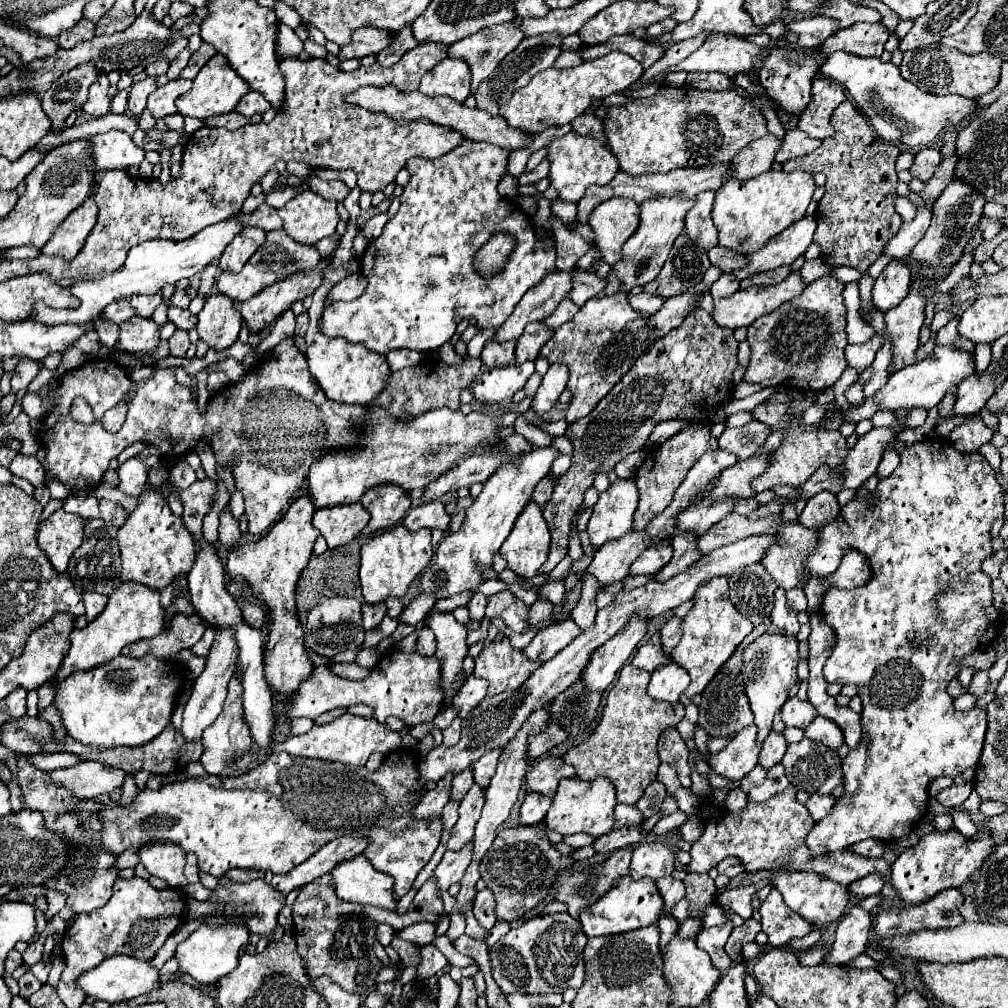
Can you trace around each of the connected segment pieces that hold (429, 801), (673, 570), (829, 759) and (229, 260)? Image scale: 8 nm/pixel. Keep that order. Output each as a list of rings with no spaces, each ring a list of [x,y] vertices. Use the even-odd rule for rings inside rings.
[[[454,774],[444,776],[442,780],[438,780],[438,786],[434,790],[424,790],[424,794],[420,796],[418,804],[412,808],[412,816],[414,820],[432,820],[432,818],[440,818],[442,808],[448,802],[448,790],[450,790],[450,782],[452,782]]]
[[[682,532],[678,536],[674,536],[674,540],[672,540],[672,548],[674,548],[672,560],[658,574],[654,574],[652,580],[654,582],[666,582],[672,576],[680,574],[682,570],[686,570],[690,564],[694,564],[700,558],[700,554],[694,550],[696,548],[694,540],[696,540],[696,536],[690,534],[690,532]]]
[[[810,738],[790,744],[782,764],[786,768],[786,778],[808,794],[830,794],[844,782],[842,762],[836,752]]]
[[[246,226],[246,230],[242,230],[242,234],[238,234],[238,238],[230,242],[230,246],[226,246],[218,262],[220,268],[230,272],[240,272],[242,266],[248,262],[248,258],[262,246],[264,236],[266,232],[262,228]]]

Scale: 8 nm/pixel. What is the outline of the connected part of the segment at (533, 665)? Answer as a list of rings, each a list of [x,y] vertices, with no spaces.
[[[504,636],[480,652],[476,658],[474,676],[488,680],[488,696],[496,696],[504,690],[516,690],[522,686],[540,664],[542,662],[526,658],[526,654],[522,654],[522,650],[516,650],[510,644],[510,638]]]

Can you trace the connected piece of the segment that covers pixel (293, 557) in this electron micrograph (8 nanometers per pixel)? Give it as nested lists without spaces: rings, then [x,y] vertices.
[[[308,496],[298,498],[296,502],[292,502],[284,518],[276,522],[264,538],[230,550],[228,566],[226,566],[232,578],[244,576],[254,596],[262,600],[270,610],[270,620],[266,626],[268,644],[264,648],[264,664],[266,664],[266,680],[270,682],[274,690],[274,712],[278,718],[278,728],[274,730],[276,742],[282,742],[290,736],[290,722],[282,718],[278,702],[290,698],[290,694],[298,690],[298,684],[314,668],[308,654],[304,652],[304,640],[302,640],[304,626],[300,624],[298,614],[296,614],[296,582],[300,578],[300,572],[306,568],[314,542],[320,534],[312,526],[312,514],[314,514],[314,506],[310,504],[310,498]]]

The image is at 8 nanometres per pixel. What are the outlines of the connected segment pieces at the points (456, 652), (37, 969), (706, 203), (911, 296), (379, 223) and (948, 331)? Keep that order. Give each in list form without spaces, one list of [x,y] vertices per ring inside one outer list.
[[[434,612],[428,616],[428,626],[436,634],[436,658],[440,660],[440,688],[444,698],[452,698],[458,692],[460,674],[464,672],[462,662],[468,654],[466,646],[466,626],[458,624],[456,618],[446,612]]]
[[[40,961],[37,964],[31,966],[29,968],[29,971],[34,976],[36,976],[42,984],[45,984],[45,982],[47,982],[50,969],[51,969],[50,962],[45,964],[43,961]]]
[[[702,192],[696,196],[692,210],[686,214],[686,232],[704,250],[710,250],[718,244],[718,230],[712,222],[712,206],[714,192]]]
[[[910,286],[906,298],[884,314],[894,344],[894,356],[888,368],[890,374],[914,362],[914,352],[918,348],[918,334],[924,322],[924,302],[926,296],[922,294],[922,290],[918,286]]]
[[[380,212],[380,214],[372,216],[372,218],[370,218],[362,228],[360,228],[360,232],[362,232],[368,240],[378,238],[380,232],[382,232],[382,228],[384,228],[386,224],[386,220],[388,220],[388,212]]]
[[[954,318],[954,320],[950,320],[944,328],[940,328],[940,330],[936,332],[936,344],[952,344],[952,346],[956,346],[956,348],[960,348],[960,350],[968,350],[970,356],[974,358],[974,346],[976,346],[976,344],[970,342],[970,340],[966,340],[966,338],[962,338],[962,336],[958,334],[956,326],[958,326],[958,320]]]

